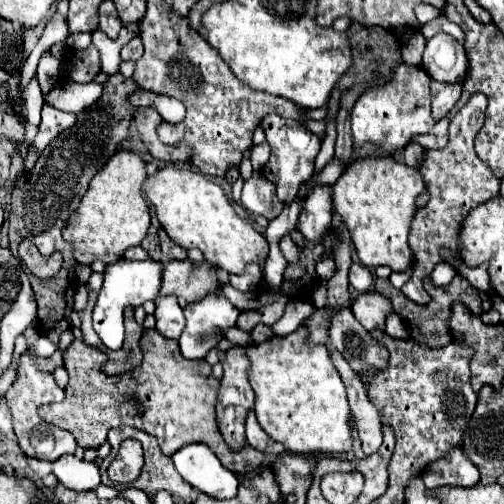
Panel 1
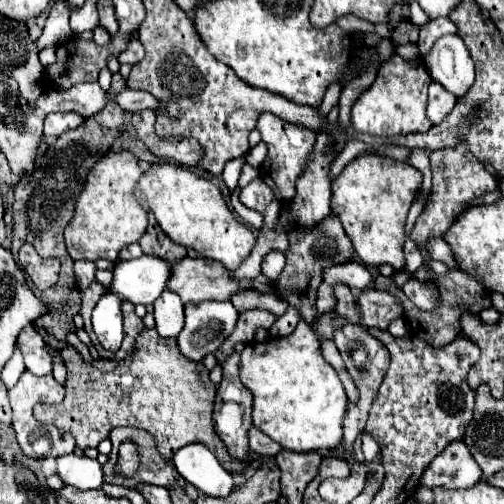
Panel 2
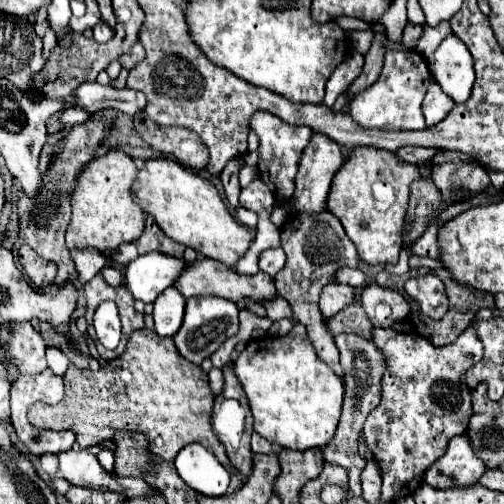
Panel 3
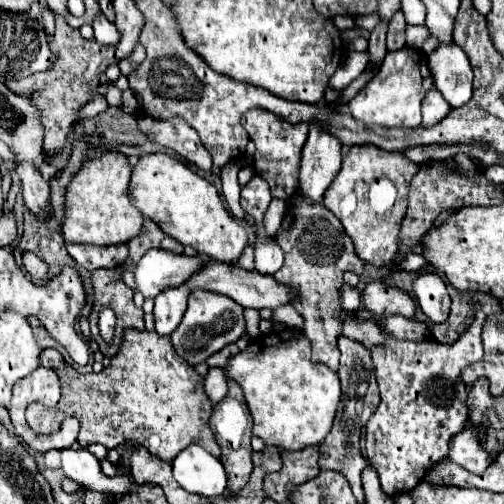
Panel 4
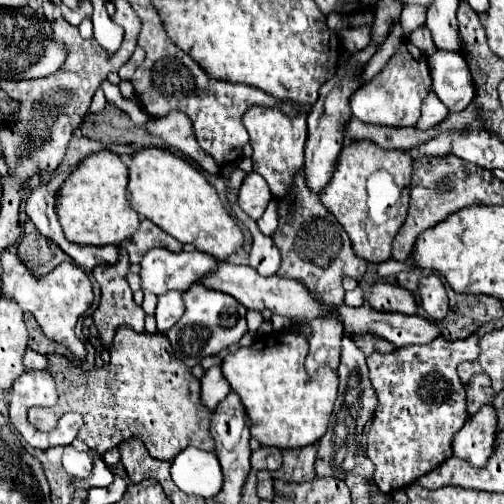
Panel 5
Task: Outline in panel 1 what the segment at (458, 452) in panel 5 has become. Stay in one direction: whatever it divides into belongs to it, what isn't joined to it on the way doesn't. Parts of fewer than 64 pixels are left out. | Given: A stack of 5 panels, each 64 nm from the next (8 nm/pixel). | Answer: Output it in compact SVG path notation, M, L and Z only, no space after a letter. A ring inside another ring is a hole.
M454 448L444 456L444 460L436 460L430 464L430 472L424 477L427 489L442 486L474 486L480 480L480 472L476 472L476 466L460 452L460 448Z

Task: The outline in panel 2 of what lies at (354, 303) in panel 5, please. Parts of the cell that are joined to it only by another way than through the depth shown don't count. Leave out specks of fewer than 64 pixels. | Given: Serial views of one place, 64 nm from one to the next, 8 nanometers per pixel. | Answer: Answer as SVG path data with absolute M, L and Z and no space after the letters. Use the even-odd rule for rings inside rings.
M323 281L318 288L316 298L316 308L320 315L333 310L336 304L336 299L333 295L332 286L325 284Z

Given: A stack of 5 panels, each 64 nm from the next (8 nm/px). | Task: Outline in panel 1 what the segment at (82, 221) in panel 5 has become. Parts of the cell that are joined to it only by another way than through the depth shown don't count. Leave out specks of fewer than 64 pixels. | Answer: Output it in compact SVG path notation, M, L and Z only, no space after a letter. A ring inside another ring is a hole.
M128 150L116 152L116 156L112 156L112 160L92 178L78 210L64 228L64 238L72 242L74 258L80 264L92 264L94 260L102 260L104 264L116 262L128 248L138 246L144 240L150 228L150 210L142 192L146 178L146 162Z

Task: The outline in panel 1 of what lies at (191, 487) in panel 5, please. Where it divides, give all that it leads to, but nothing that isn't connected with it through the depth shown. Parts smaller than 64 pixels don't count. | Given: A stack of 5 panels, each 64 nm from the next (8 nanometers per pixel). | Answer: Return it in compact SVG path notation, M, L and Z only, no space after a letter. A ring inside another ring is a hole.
M188 444L180 448L174 456L174 466L178 474L200 492L226 500L236 496L238 478L228 468L220 464L216 454L204 444Z

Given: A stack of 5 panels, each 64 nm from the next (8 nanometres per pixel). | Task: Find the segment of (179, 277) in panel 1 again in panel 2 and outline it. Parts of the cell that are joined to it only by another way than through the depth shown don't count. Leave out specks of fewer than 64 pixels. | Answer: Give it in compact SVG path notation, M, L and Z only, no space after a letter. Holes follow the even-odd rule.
M184 258L180 262L174 262L172 264L172 272L170 272L170 278L168 278L168 284L166 284L166 290L172 290L176 292L184 304L188 302L202 302L202 300L208 300L208 298L214 298L214 300L230 300L230 296L238 290L248 290L248 288L256 288L260 292L268 292L270 290L270 280L266 276L258 276L256 280L242 280L242 282L236 282L232 278L232 274L228 270L224 270L224 266L220 262L214 262L214 260L208 260L208 258Z

